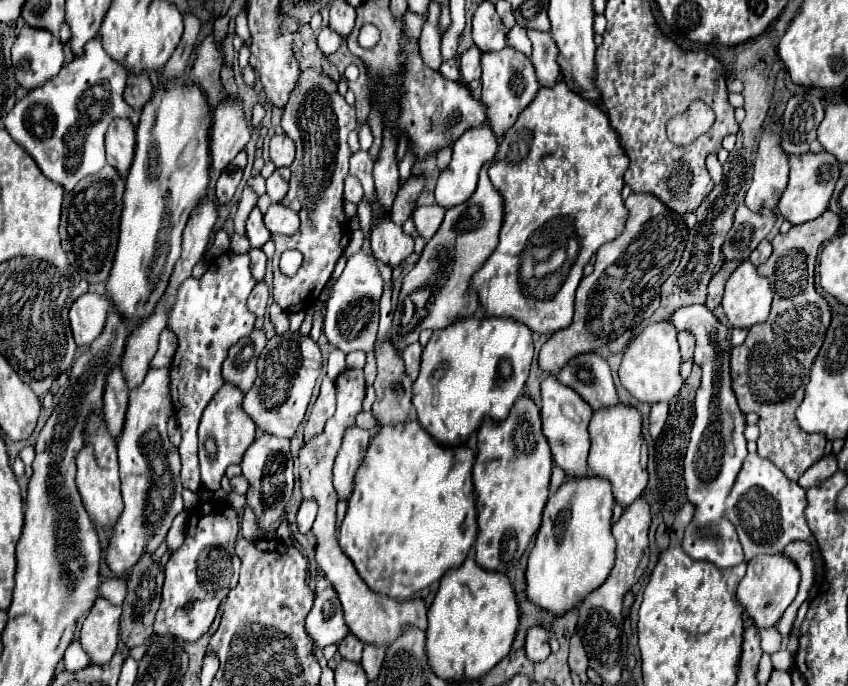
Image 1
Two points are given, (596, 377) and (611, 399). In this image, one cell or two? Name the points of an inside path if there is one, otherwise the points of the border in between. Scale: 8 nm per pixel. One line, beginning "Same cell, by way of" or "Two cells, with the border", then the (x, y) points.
Same cell, by way of (606, 385)

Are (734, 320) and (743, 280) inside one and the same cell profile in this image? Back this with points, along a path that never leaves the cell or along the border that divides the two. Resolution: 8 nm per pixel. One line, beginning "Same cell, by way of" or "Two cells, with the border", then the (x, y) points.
Same cell, by way of (743, 300)

